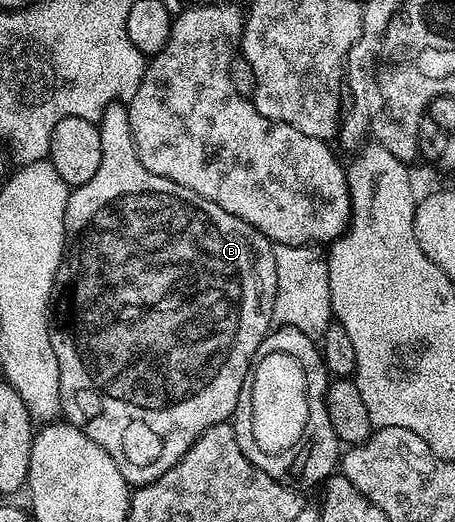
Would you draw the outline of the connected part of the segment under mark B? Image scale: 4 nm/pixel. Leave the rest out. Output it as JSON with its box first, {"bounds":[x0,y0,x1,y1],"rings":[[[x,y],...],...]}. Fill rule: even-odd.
{"bounds":[50,104,277,487],"rings":[[[125,104],[108,106],[102,112],[98,131],[102,137],[102,154],[96,175],[83,185],[73,186],[66,204],[66,247],[62,255],[62,267],[56,278],[56,296],[52,301],[50,342],[60,367],[61,416],[69,424],[81,429],[88,439],[95,441],[110,456],[120,475],[124,475],[127,485],[141,487],[152,484],[169,471],[189,451],[202,432],[233,418],[236,399],[240,399],[240,391],[251,376],[252,362],[259,356],[262,341],[272,328],[273,303],[277,295],[276,264],[273,263],[270,238],[255,225],[244,223],[244,219],[224,211],[224,207],[216,207],[216,203],[204,199],[204,195],[196,195],[196,191],[144,167],[138,152],[134,150],[130,110]]]}

